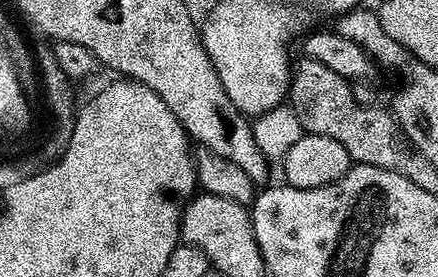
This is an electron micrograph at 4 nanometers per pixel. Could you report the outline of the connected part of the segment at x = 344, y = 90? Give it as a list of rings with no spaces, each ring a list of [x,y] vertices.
[[[304,56],[303,62],[296,64],[291,78],[289,104],[304,130],[317,135],[329,135],[337,139],[345,151],[349,151],[352,162],[372,165],[382,169],[402,170],[404,164],[400,146],[395,146],[397,125],[390,116],[375,117],[375,109],[364,107],[355,100],[352,82],[346,77],[329,71],[318,57]]]

